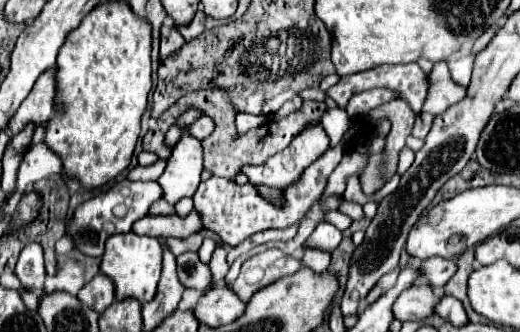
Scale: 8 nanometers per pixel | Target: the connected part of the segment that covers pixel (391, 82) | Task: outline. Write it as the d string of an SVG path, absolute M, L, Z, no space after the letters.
M406 63L406 65L380 65L380 67L374 67L374 69L370 69L370 71L360 71L360 73L342 77L334 87L330 87L330 89L326 91L326 95L332 97L340 107L346 107L346 103L350 101L352 95L362 93L362 91L368 91L368 89L376 89L376 87L388 87L388 89L398 91L400 97L402 97L416 113L420 113L420 109L422 109L422 105L424 105L424 99L426 99L426 93L428 93L428 75L426 75L416 63Z

